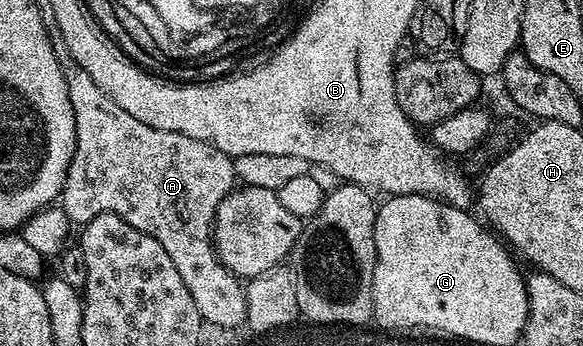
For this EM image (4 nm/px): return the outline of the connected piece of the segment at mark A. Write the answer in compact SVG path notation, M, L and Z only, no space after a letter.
M66 66L65 80L67 97L71 97L71 109L75 115L75 151L67 169L59 205L67 213L70 224L84 225L91 221L91 217L99 217L99 213L115 213L123 217L127 225L135 225L135 229L155 237L155 241L167 249L167 257L171 257L175 269L179 269L183 285L187 285L201 311L223 325L223 281L231 281L233 275L219 261L217 249L213 246L213 224L223 197L227 197L235 187L233 159L209 143L195 141L195 137L143 125L143 121L115 105L115 101L111 101L111 97L107 97L107 93L103 93L103 89L99 89L81 67Z

